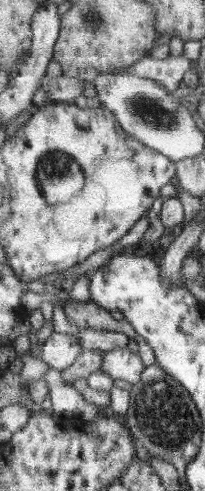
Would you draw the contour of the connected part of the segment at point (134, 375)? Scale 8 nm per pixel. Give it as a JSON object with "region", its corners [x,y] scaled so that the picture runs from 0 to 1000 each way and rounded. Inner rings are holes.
{"region":[[[624,707],[512,715],[498,756],[537,762],[546,770],[610,774],[659,784],[688,776],[688,762],[702,754],[693,729],[668,719],[644,719]]]}

